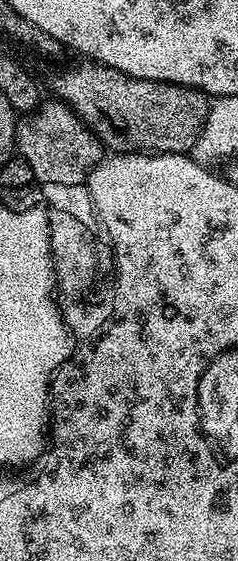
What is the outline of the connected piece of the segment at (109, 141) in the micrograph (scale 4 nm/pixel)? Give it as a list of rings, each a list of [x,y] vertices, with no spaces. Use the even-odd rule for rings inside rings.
[[[82,62],[57,74],[51,85],[58,100],[70,106],[104,146],[120,153],[187,153],[194,150],[210,100],[199,89],[168,81],[137,79],[116,68]]]

